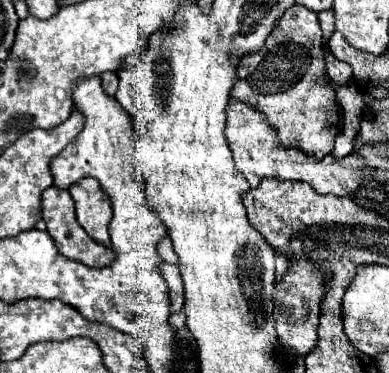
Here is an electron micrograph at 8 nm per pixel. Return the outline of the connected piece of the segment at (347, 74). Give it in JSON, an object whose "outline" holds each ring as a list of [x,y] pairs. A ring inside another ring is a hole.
{"outline":[[[327,52],[327,56],[325,56],[325,64],[327,64],[327,72],[329,72],[329,78],[333,80],[333,84],[337,84],[337,86],[349,84],[349,80],[351,80],[351,66],[349,64],[335,60],[331,56],[331,52]]]}

